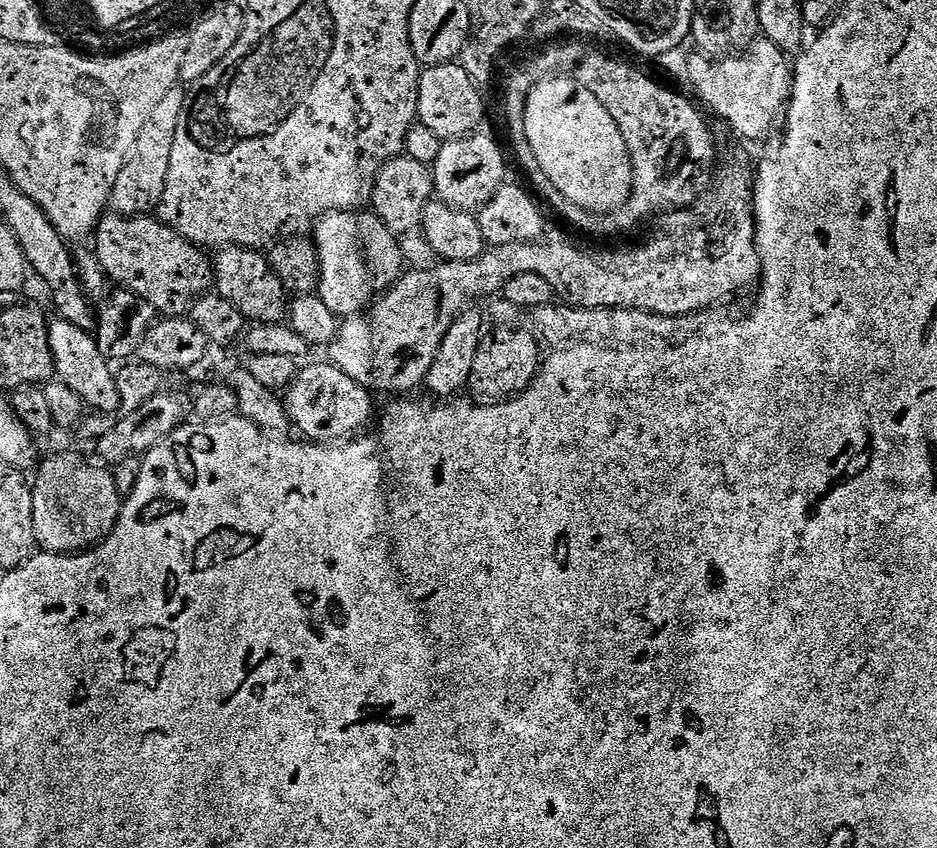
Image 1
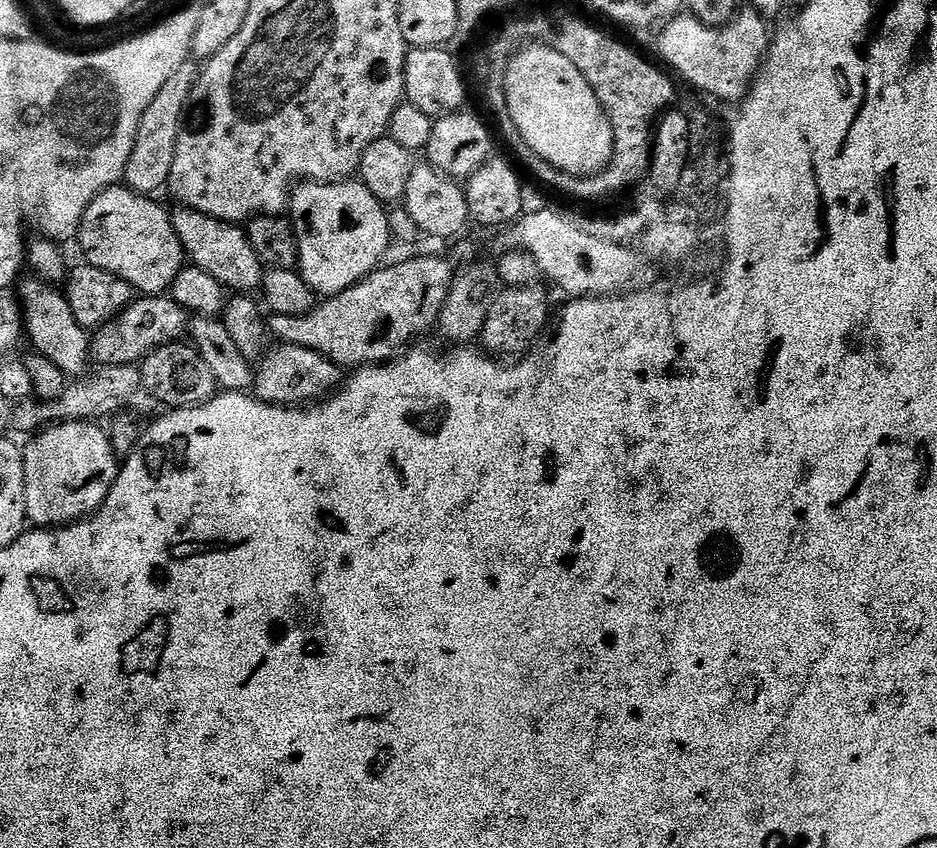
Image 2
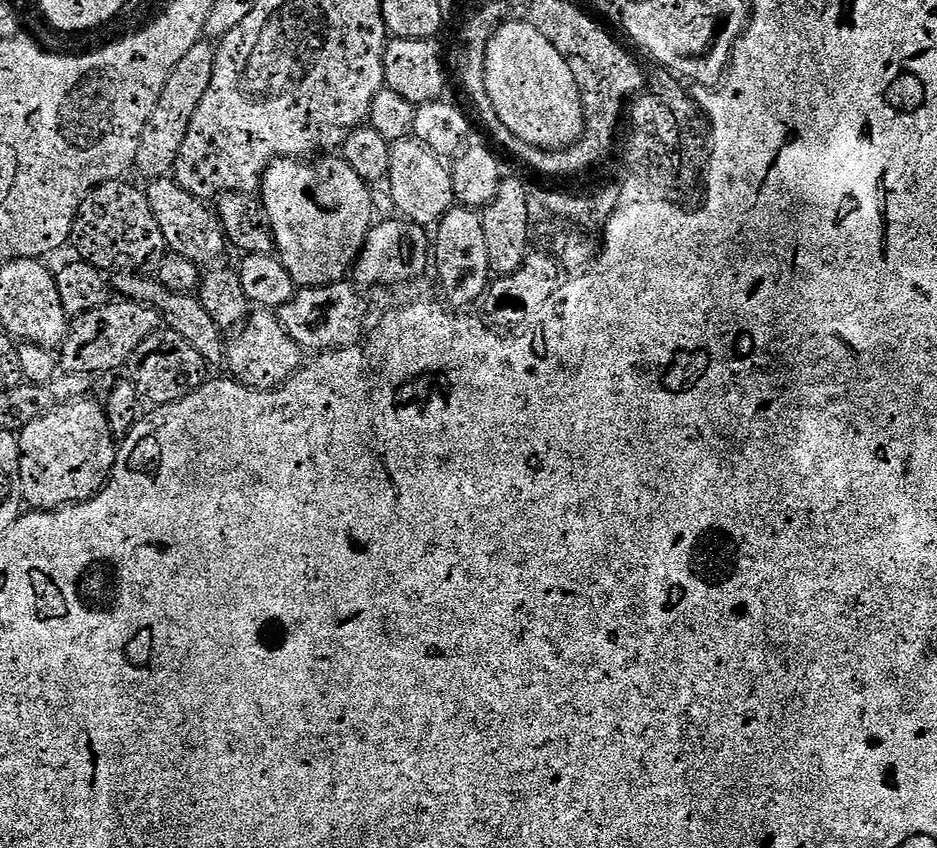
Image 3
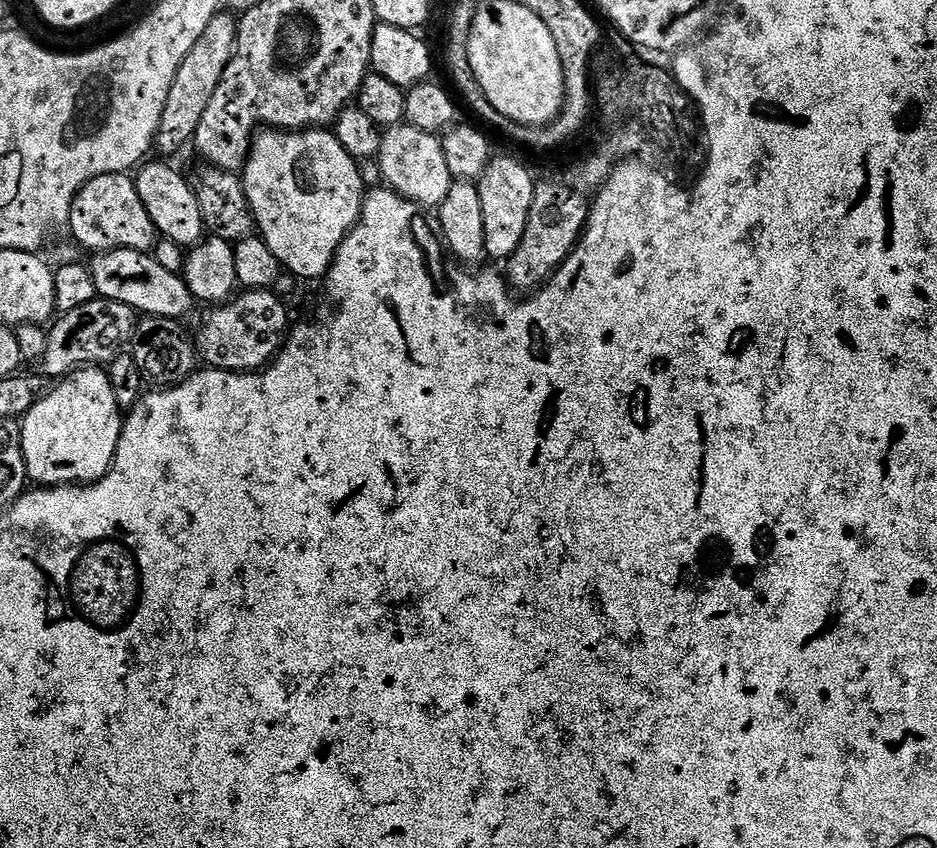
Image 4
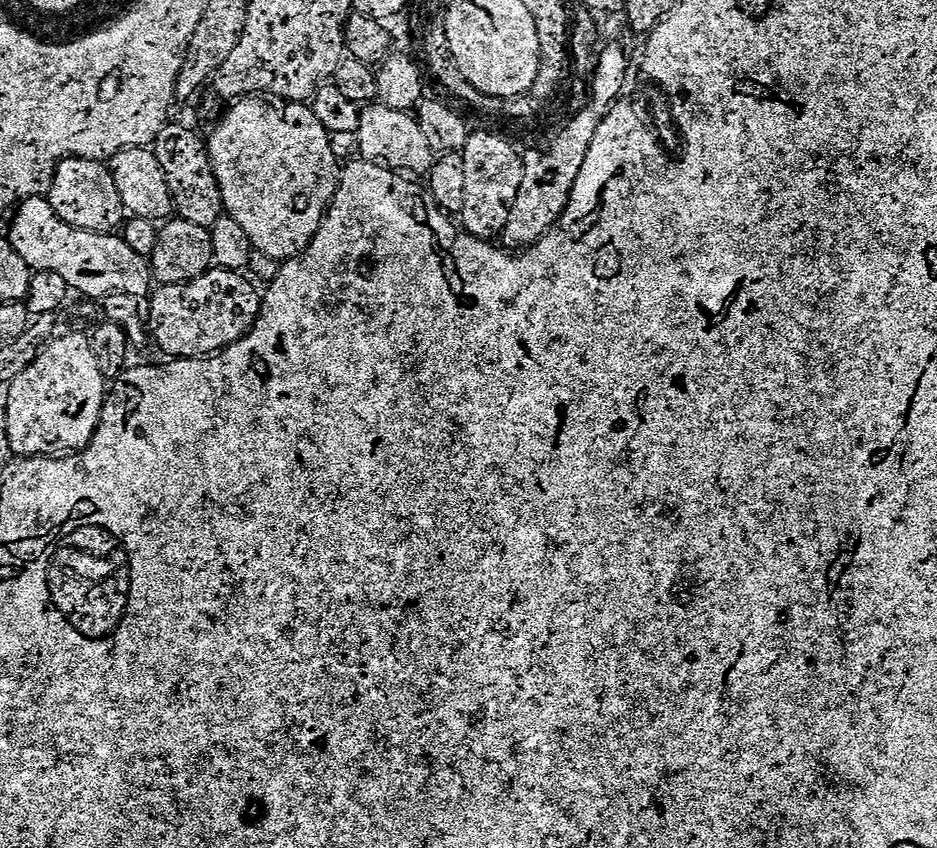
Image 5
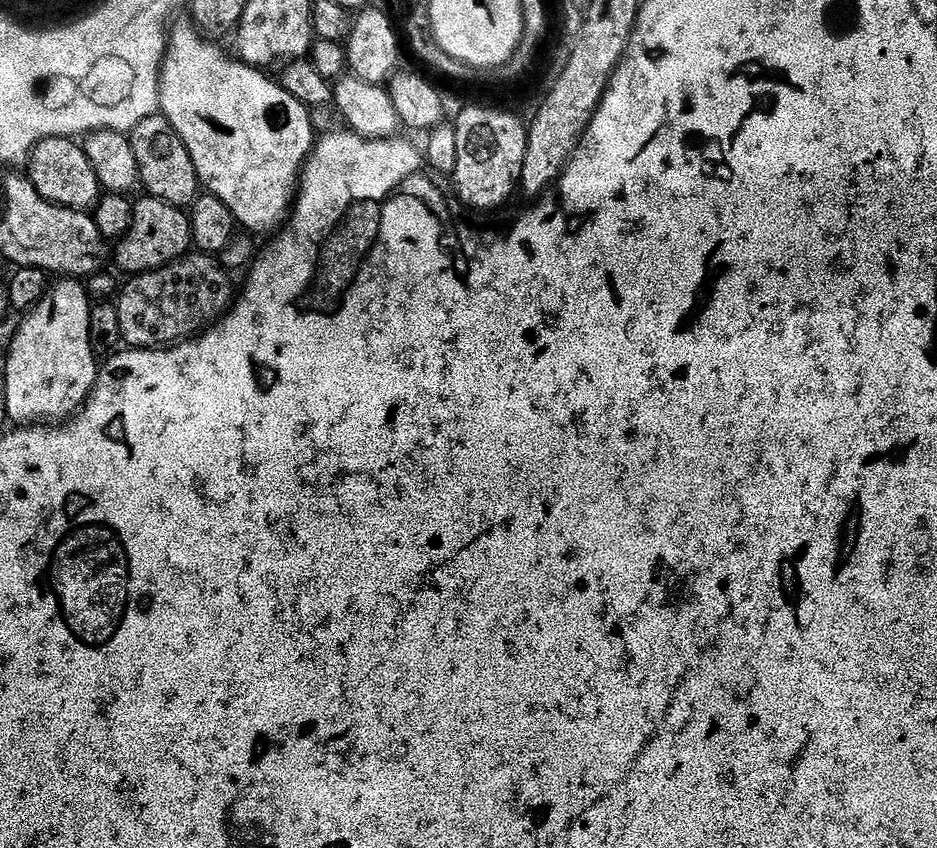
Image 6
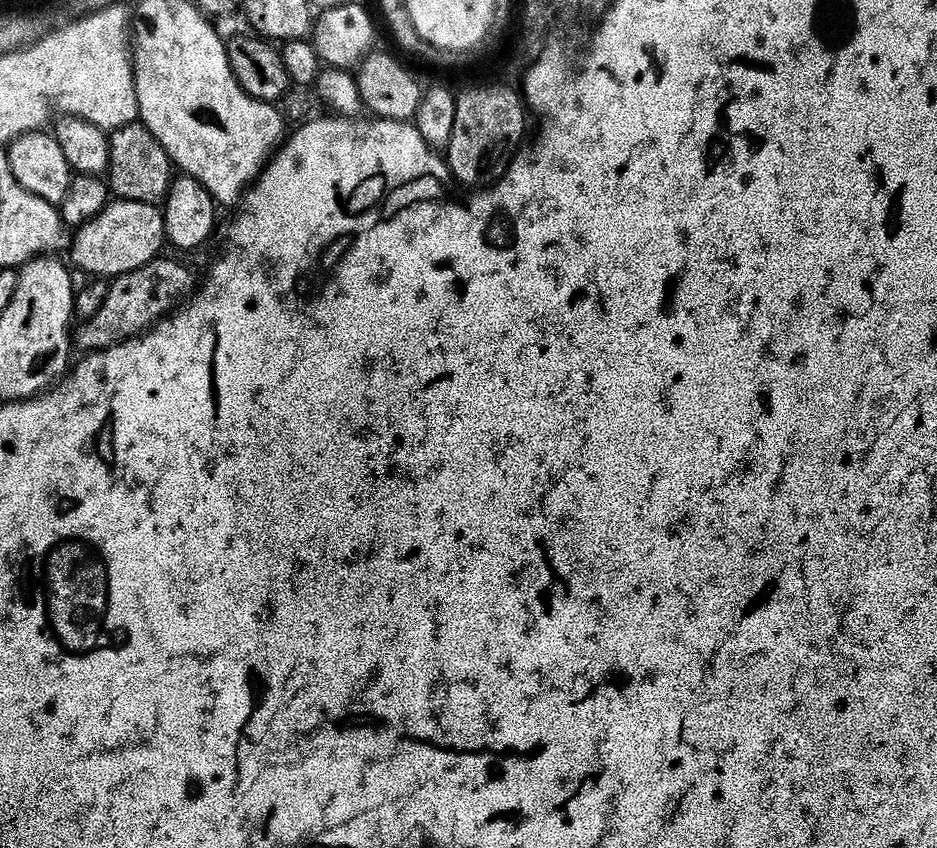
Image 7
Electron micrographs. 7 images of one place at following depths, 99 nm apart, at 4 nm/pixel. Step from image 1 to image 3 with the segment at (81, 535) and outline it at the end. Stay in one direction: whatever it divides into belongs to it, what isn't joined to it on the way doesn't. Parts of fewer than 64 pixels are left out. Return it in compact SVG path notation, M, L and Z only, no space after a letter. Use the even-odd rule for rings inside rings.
M92 398L67 401L50 409L41 418L31 420L26 427L21 428L18 439L20 441L18 488L22 493L23 503L32 510L59 510L92 499L108 483L112 467L116 465L118 444L107 422L105 405L100 402L95 404Z

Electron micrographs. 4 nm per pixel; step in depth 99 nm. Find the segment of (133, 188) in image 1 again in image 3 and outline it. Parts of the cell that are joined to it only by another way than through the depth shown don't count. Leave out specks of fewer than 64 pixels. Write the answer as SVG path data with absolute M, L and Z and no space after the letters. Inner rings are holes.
M201 38L174 66L138 142L135 171L140 171L142 175L148 176L147 178L164 178L175 169L176 159L182 150L182 142L186 142L186 130L190 126L190 118L194 118L194 110L198 110L202 94L206 94L210 86L210 78L214 74L216 50L215 43Z

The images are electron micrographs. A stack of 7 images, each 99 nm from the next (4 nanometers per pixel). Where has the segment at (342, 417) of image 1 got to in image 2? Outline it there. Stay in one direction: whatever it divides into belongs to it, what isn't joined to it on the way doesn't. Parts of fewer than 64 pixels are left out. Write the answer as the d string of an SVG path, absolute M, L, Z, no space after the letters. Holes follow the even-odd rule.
M281 343L276 347L280 348L274 349L273 352L271 349L260 360L254 372L254 396L261 404L304 406L327 397L341 383L341 369L322 354L312 352L308 348L300 348L296 344Z

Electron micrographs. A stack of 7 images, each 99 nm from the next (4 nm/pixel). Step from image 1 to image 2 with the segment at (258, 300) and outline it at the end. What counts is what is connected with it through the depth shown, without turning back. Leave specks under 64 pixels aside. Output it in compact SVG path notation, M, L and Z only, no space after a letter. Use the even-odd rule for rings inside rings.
M183 206L177 207L177 212L171 213L172 225L178 234L178 238L184 247L184 255L195 267L205 271L211 278L217 280L225 289L231 290L236 294L252 294L256 288L261 287L262 281L265 277L266 268L262 263L260 256L252 249L252 244L248 241L248 235L243 227L237 226L232 222L225 222L222 220L215 220L210 216L206 216L201 212L195 212L192 208Z

